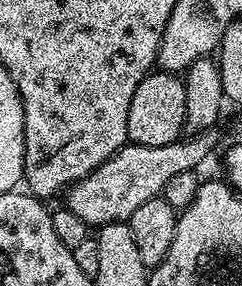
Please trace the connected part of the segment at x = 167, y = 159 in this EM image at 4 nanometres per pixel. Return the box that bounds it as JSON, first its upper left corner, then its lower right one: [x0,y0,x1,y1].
[64,128,217,226]

